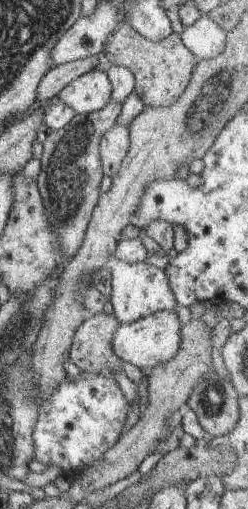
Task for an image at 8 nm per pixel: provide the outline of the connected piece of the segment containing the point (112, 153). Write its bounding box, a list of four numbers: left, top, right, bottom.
[100,124,129,177]

